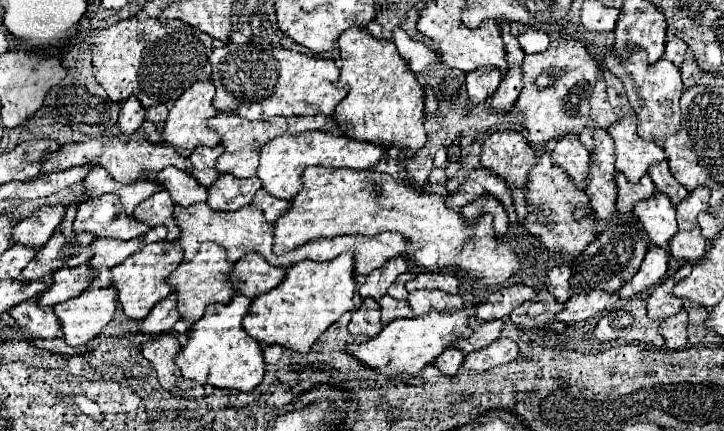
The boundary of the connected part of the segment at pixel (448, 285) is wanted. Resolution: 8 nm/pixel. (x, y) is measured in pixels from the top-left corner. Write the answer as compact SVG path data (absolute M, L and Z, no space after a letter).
M420 273L406 283L408 291L416 289L442 289L450 295L458 293L458 279L450 273Z

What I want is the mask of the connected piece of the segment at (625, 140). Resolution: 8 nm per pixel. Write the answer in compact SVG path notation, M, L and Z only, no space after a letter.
M626 115L606 129L608 135L614 139L616 169L622 171L632 183L640 181L640 177L648 171L652 163L666 159L662 147L638 137L636 125L636 115Z

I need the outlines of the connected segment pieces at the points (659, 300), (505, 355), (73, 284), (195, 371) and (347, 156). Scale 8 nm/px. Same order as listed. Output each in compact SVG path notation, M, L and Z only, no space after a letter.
M682 267L674 277L668 277L654 287L654 291L646 299L648 317L666 319L666 317L676 315L682 309L682 301L672 295L672 287L684 277L684 271L686 271L686 267Z
M500 337L490 347L476 351L476 353L468 353L464 359L464 367L484 371L484 369L492 369L500 363L510 363L510 361L514 361L516 355L518 355L518 345L512 339Z
M82 263L80 267L74 269L56 271L52 277L54 277L54 285L40 295L40 303L44 305L56 305L60 301L66 301L76 293L86 291L90 283L96 279L94 275L90 275L90 263Z
M236 295L228 305L210 305L204 317L188 327L186 343L176 355L176 365L186 379L230 391L252 391L262 381L266 367L262 347L250 335L246 335L240 325L244 315L248 313L248 307L250 299L244 295Z
M308 131L298 135L284 133L260 149L260 167L256 177L262 181L262 187L270 195L290 201L302 189L302 171L310 165L374 169L374 165L382 159L386 159L386 149L380 143L364 143L358 139L350 139L346 135L332 135L324 131Z

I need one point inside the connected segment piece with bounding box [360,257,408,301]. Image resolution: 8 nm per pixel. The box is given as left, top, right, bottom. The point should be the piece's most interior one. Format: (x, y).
(377, 283)

